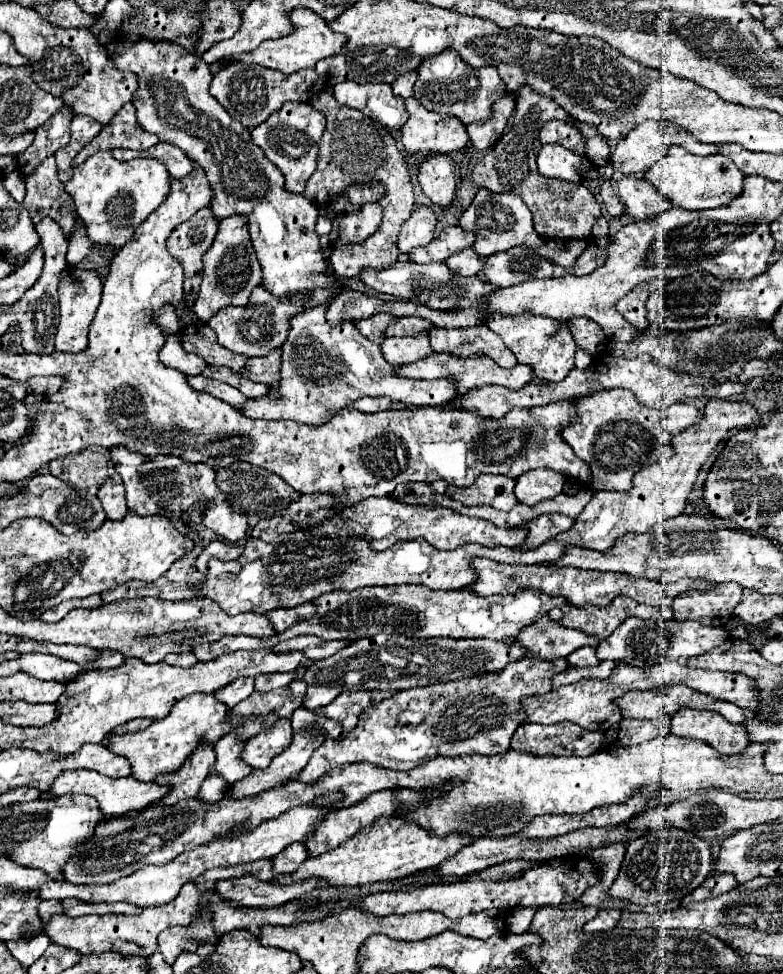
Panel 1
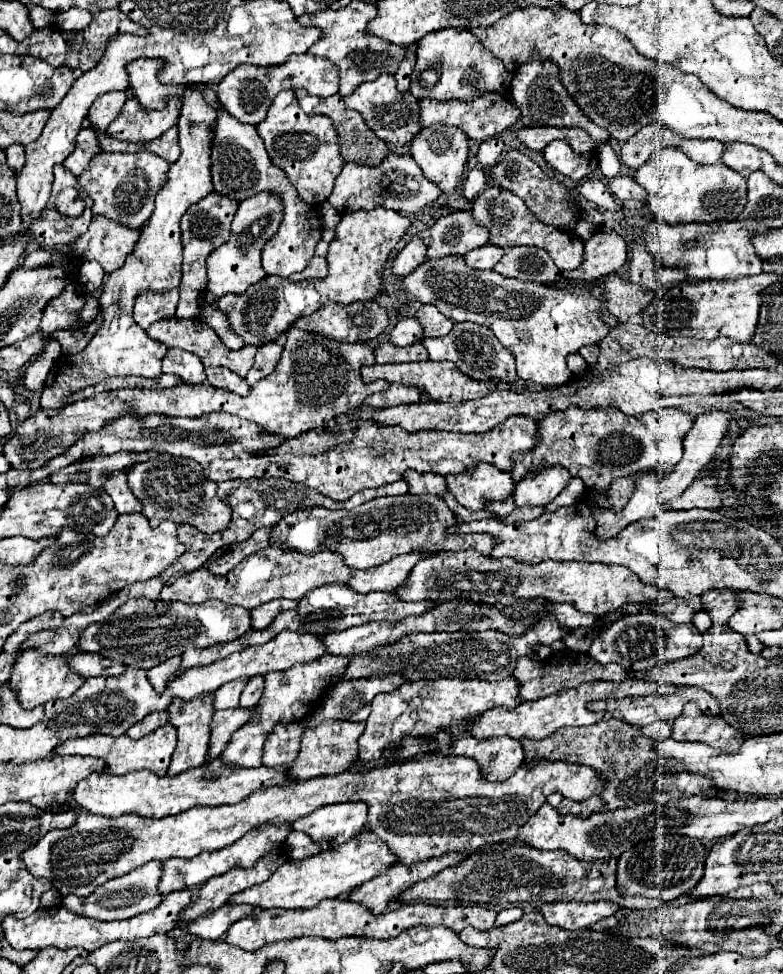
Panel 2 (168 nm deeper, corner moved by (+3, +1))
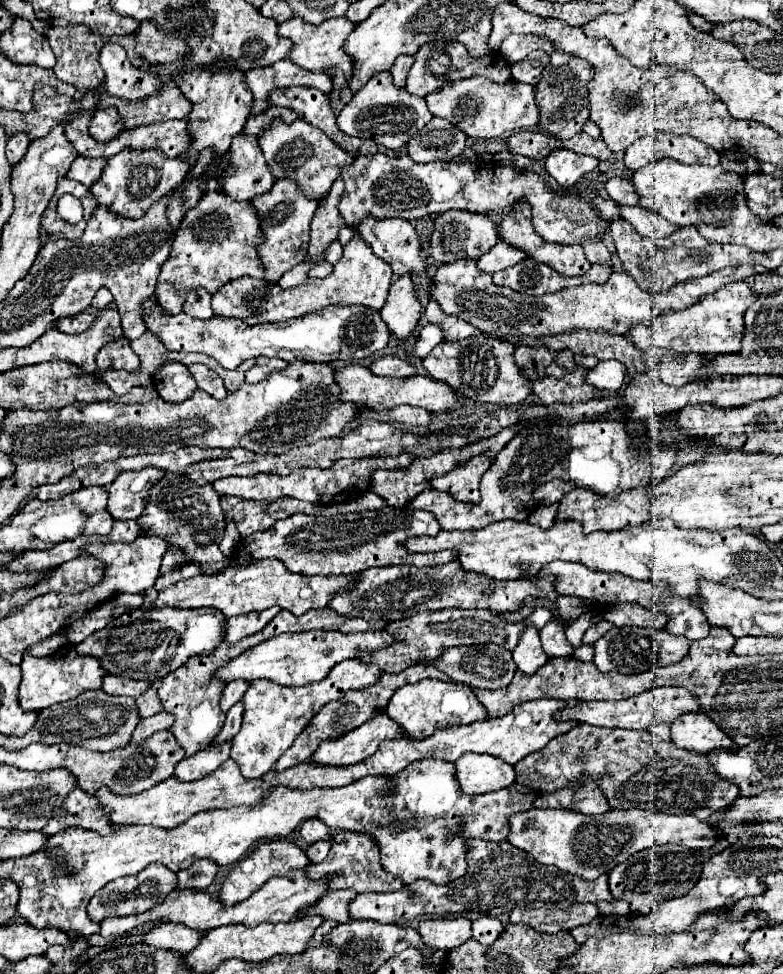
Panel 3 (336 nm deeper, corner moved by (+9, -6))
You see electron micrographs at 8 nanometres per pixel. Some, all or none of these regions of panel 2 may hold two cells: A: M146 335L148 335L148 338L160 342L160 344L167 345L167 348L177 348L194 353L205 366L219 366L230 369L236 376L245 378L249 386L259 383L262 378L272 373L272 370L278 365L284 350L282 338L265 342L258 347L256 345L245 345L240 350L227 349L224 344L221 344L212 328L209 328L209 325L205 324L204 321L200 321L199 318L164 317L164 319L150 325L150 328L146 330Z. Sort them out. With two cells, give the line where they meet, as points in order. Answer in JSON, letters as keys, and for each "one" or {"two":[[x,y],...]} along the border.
{"A":{"two":[[258,347],[253,364],[245,374],[245,378]]}}

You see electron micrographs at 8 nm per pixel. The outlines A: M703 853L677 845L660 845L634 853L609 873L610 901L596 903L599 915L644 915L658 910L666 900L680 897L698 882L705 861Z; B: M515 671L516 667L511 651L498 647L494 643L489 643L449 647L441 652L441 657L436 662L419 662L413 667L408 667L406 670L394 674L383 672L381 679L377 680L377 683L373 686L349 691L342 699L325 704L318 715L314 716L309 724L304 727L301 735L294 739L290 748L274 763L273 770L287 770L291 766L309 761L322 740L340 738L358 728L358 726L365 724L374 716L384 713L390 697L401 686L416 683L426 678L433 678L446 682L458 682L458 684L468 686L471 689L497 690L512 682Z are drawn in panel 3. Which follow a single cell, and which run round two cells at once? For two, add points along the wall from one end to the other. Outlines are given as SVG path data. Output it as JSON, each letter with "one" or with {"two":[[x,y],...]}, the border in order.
{"A":{"two":[[612,898],[623,899],[629,905],[632,913]]},"B":{"two":[[422,662],[423,665],[436,667],[451,680]]}}

